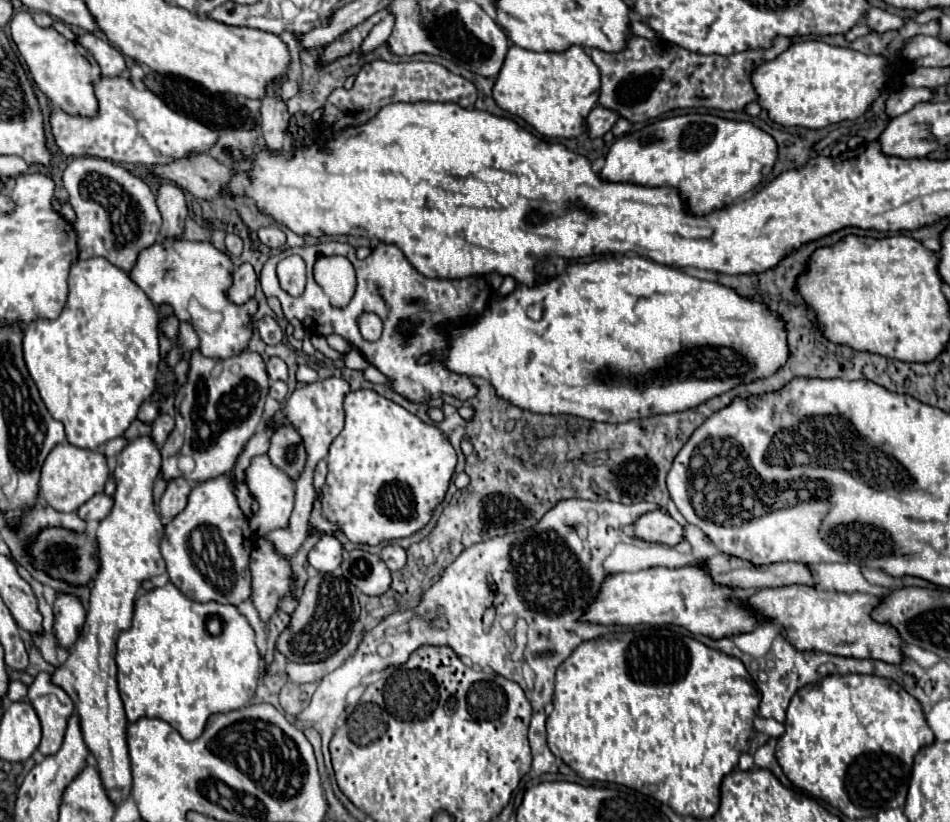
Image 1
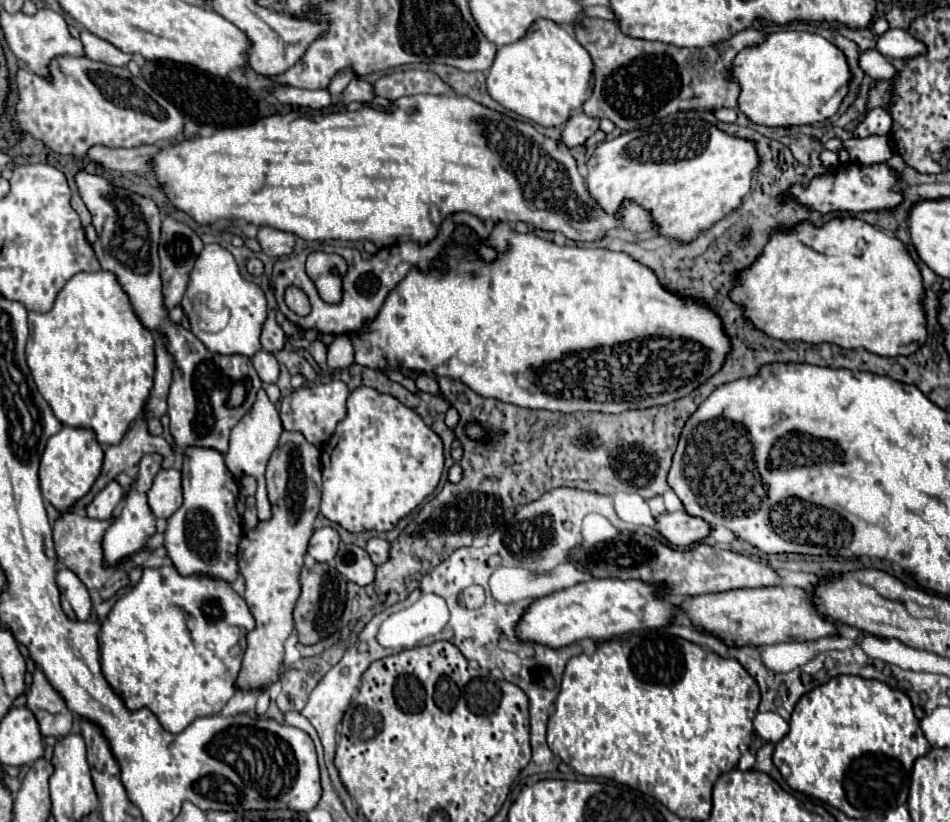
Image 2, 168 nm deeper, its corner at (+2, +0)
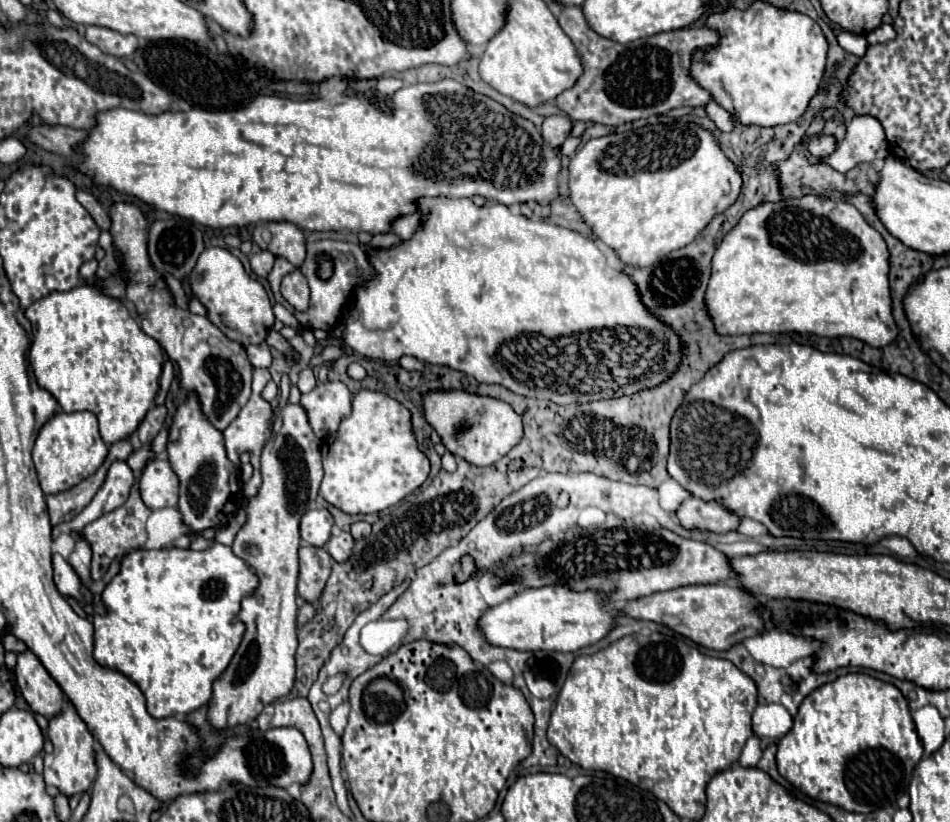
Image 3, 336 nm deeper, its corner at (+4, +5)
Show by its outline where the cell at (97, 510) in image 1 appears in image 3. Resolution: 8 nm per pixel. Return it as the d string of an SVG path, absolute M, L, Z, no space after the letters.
M115 461L109 467L107 479L101 485L101 489L95 493L95 497L91 499L91 503L71 521L54 526L52 529L52 539L60 533L80 532L85 525L95 521L97 517L111 513L113 509L121 507L129 495L129 489L133 485L135 477L133 471L129 469L129 465L125 461Z

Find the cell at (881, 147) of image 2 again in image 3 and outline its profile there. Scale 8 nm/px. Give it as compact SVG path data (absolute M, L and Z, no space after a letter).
M819 135L819 137L813 137L809 143L809 153L817 159L829 157L835 151L837 151L837 139L833 135Z

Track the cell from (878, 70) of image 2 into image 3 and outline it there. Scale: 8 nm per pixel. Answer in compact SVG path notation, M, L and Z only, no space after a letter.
M835 31L835 35L837 35L839 45L841 45L847 53L857 55L859 59L867 53L867 39L865 39L863 35L855 35L855 33L849 33L849 31Z

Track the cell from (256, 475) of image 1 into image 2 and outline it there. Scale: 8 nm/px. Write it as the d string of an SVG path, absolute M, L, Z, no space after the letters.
M263 388L257 392L257 400L251 406L251 410L231 430L231 440L229 440L229 450L225 454L225 464L233 472L233 476L241 478L243 474L247 474L247 476L253 476L257 480L255 498L257 498L259 520L267 520L271 516L271 502L269 502L267 490L265 490L265 466L267 466L267 460L269 460L271 452L275 450L275 446L279 442L281 432L283 432L283 424L281 424L281 418L279 418L279 410L269 402Z

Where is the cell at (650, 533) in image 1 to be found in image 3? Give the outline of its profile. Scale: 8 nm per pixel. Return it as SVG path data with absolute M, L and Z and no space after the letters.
M687 497L681 507L675 511L679 525L683 529L701 529L711 533L727 533L733 531L739 523L739 517L717 505L715 501L707 503L697 497Z

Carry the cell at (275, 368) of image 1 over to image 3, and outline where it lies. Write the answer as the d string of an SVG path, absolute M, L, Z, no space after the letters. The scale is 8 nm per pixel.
M259 343L259 345L249 345L247 347L247 355L253 367L271 367L271 351L267 343Z

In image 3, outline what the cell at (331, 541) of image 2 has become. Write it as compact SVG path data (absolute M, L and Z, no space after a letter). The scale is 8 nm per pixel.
M311 509L301 517L301 539L307 545L323 547L333 529L333 517L327 509Z

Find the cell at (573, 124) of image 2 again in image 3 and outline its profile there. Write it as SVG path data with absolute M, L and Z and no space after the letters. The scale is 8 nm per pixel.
M561 113L561 115L551 115L543 121L543 127L541 127L541 133L547 141L547 145L551 145L553 149L559 149L561 143L571 135L571 129L573 129L573 121Z

